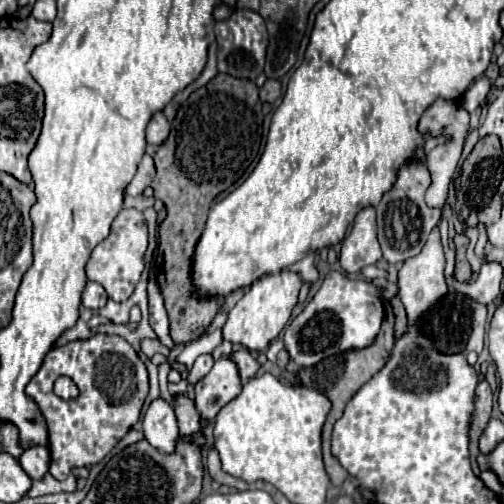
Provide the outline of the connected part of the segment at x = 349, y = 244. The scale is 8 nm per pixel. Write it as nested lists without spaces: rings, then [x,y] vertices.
[[[368,206],[356,214],[352,232],[342,242],[340,264],[344,272],[352,274],[368,264],[376,264],[380,258],[382,250],[376,238],[376,210]]]

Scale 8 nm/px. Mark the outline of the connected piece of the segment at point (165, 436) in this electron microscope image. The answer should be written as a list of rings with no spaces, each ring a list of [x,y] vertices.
[[[158,398],[150,404],[144,422],[142,422],[144,438],[156,448],[162,450],[162,454],[172,454],[174,446],[178,444],[178,424],[174,408]]]

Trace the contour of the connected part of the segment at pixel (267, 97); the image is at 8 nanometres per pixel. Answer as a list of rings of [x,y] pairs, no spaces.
[[[266,80],[266,84],[260,88],[260,100],[272,104],[278,96],[280,96],[280,82],[278,80]]]

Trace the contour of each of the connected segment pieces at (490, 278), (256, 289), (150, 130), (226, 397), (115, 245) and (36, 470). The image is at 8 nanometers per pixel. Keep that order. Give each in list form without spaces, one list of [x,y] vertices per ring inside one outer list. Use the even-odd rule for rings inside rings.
[[[484,262],[478,274],[476,282],[461,283],[454,276],[447,276],[446,282],[449,291],[456,291],[480,304],[490,304],[498,294],[500,294],[500,284],[502,284],[502,266],[500,262]]]
[[[282,270],[278,274],[270,274],[254,282],[250,290],[230,310],[228,320],[224,324],[224,340],[230,340],[232,344],[242,344],[248,350],[264,350],[290,320],[290,314],[298,302],[300,286],[302,278],[290,270]]]
[[[156,112],[146,128],[146,140],[148,140],[148,144],[158,146],[168,138],[168,132],[170,132],[170,122],[166,120],[166,116],[162,112]]]
[[[222,356],[206,378],[196,384],[196,410],[202,418],[214,420],[218,410],[242,392],[238,366],[232,358]]]
[[[124,208],[114,218],[110,236],[94,248],[94,252],[88,260],[88,266],[86,266],[88,278],[92,282],[102,284],[112,300],[124,302],[134,292],[134,288],[140,280],[140,274],[144,270],[146,246],[148,246],[148,228],[146,228],[146,220],[144,220],[142,212],[138,212],[134,208]]]
[[[44,446],[28,448],[20,456],[20,466],[34,480],[42,480],[44,478],[44,474],[48,472],[48,462],[50,462],[50,452]]]

